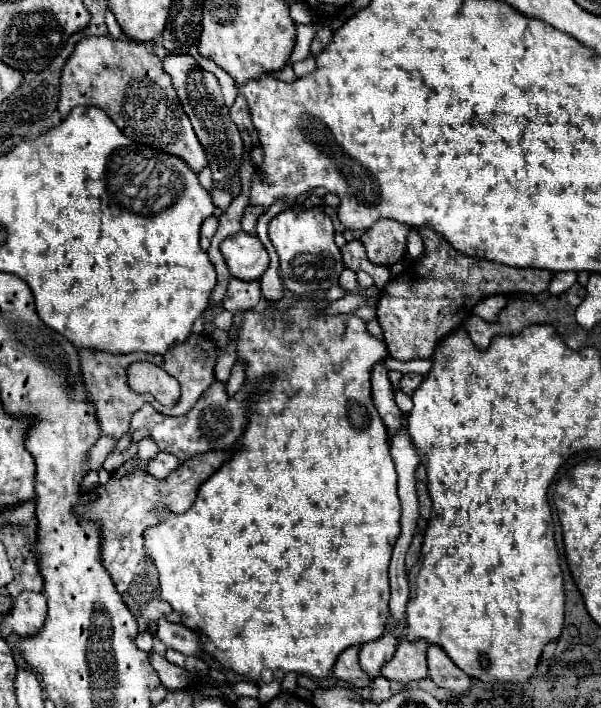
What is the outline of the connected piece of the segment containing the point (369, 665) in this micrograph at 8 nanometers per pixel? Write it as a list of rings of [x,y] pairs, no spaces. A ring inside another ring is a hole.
[[[388,621],[388,627],[380,639],[366,643],[360,649],[360,667],[368,673],[370,679],[376,679],[380,675],[380,667],[388,663],[396,651],[396,637],[392,635],[390,627],[392,621]]]

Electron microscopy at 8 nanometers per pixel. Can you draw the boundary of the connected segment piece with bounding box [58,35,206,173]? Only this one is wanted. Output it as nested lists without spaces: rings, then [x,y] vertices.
[[[108,35],[80,41],[62,69],[58,111],[66,117],[78,105],[104,109],[126,137],[180,157],[194,173],[206,167],[206,153],[200,141],[196,141],[196,133],[188,115],[180,109],[180,101],[176,101],[176,89],[162,69],[162,61],[142,43],[112,39]]]

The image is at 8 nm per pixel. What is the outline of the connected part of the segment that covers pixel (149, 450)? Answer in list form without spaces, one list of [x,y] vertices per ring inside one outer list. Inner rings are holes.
[[[152,439],[138,441],[138,455],[130,461],[126,461],[120,469],[112,473],[112,479],[106,485],[98,485],[96,489],[84,493],[80,497],[80,503],[74,507],[74,513],[84,519],[94,519],[102,527],[102,561],[104,567],[110,571],[118,593],[122,595],[128,609],[138,617],[140,631],[148,629],[148,621],[158,621],[160,617],[166,617],[172,613],[172,607],[160,597],[160,585],[156,577],[156,567],[152,561],[148,561],[144,553],[144,531],[152,525],[156,525],[156,505],[160,503],[164,509],[174,513],[184,513],[196,499],[198,487],[222,467],[222,463],[232,455],[232,449],[228,451],[208,451],[196,457],[190,457],[184,461],[174,473],[170,473],[166,479],[152,477],[146,467],[148,461],[154,459],[158,453],[156,443]]]

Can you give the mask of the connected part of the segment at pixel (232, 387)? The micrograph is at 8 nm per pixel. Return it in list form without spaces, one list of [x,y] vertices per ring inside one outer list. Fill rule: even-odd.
[[[240,359],[240,361],[236,361],[236,365],[234,365],[234,369],[232,369],[232,375],[230,375],[228,383],[226,383],[228,393],[230,393],[230,395],[234,395],[234,393],[242,387],[244,379],[246,379],[246,361],[244,361],[244,359]]]

